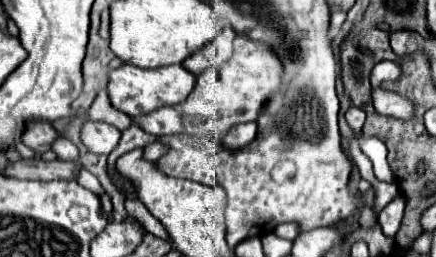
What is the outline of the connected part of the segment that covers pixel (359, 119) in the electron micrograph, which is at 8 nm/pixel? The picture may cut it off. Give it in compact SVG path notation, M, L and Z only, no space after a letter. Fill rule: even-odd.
M350 107L348 111L346 111L346 121L348 121L348 125L352 127L352 131L360 131L362 127L364 127L364 121L366 121L366 113L362 111L362 109L358 109L358 107Z

